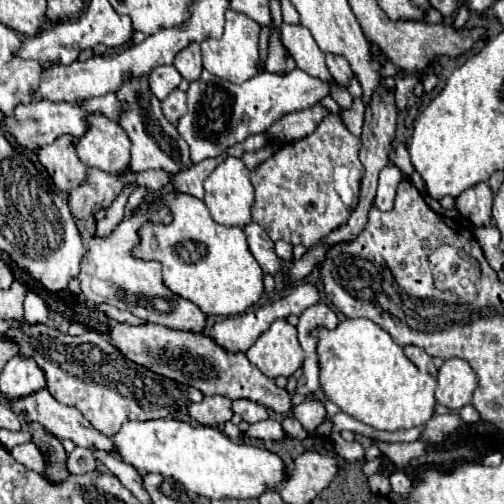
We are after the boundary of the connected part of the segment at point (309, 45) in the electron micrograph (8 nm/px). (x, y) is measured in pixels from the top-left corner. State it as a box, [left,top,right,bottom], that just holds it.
[281,23,331,83]

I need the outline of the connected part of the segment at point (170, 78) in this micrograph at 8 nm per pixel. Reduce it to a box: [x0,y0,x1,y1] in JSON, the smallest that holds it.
[149,65,181,101]

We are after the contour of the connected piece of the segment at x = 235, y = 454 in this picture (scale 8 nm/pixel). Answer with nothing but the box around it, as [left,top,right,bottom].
[111,419,283,499]

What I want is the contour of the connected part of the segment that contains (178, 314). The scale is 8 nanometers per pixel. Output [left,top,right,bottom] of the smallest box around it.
[75,205,207,331]

